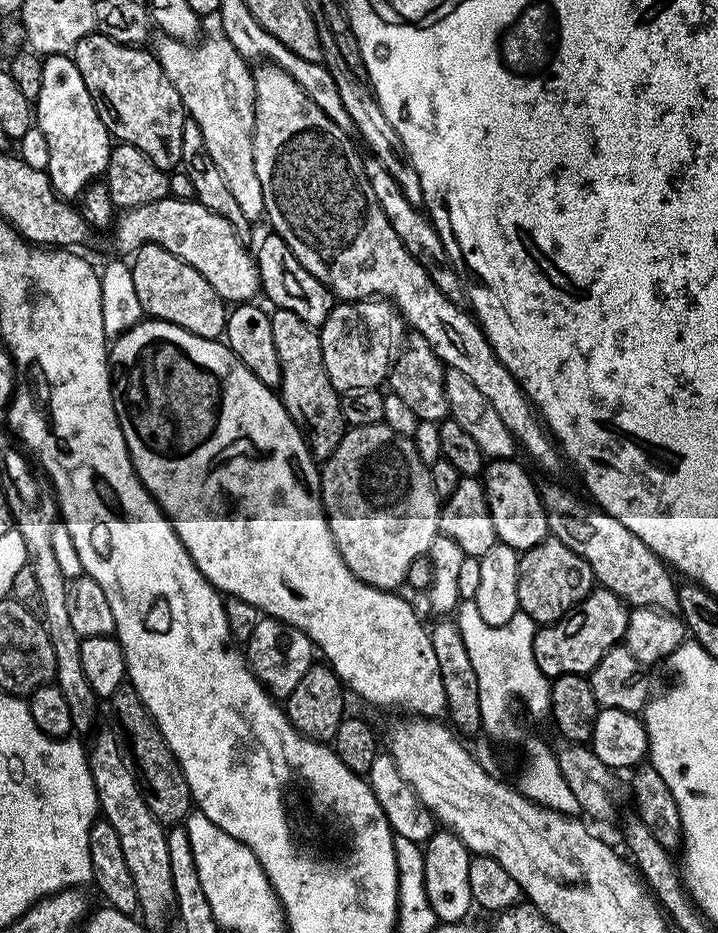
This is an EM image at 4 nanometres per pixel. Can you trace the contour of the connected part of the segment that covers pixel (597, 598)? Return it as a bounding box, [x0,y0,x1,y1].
[532,587,629,678]

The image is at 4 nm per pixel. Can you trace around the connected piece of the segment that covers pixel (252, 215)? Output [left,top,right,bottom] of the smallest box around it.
[154,34,263,222]

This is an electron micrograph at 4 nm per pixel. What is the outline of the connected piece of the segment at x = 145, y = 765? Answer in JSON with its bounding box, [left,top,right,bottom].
[110,686,194,826]

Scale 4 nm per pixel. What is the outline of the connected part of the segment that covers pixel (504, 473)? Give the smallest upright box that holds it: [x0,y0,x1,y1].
[482,459,550,553]

